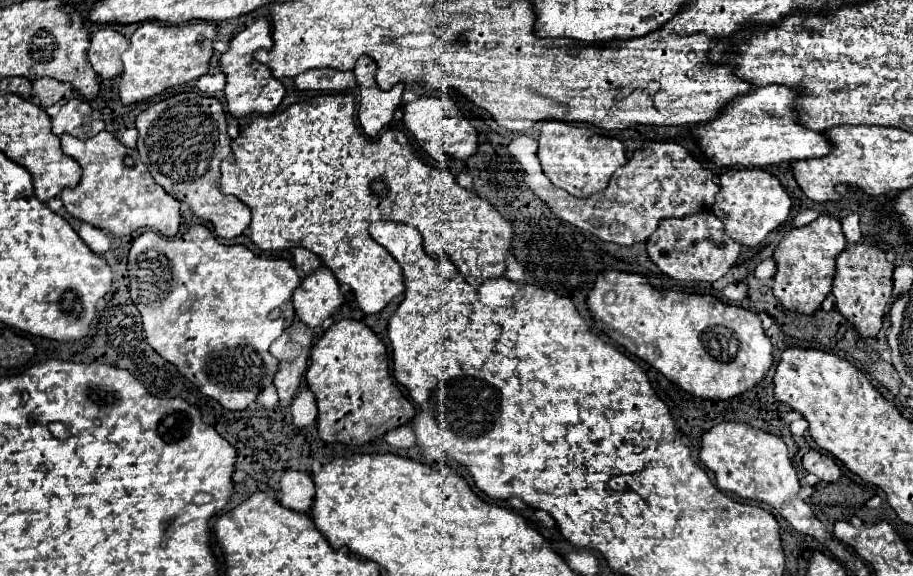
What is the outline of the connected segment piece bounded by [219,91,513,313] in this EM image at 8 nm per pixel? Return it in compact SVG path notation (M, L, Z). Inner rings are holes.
M351 91L345 93L325 93L325 95L317 95L311 97L307 101L295 103L291 107L287 107L285 111L277 113L277 115L269 115L269 117L253 117L251 123L239 133L237 139L233 139L233 161L231 163L223 163L221 167L221 193L225 195L235 195L237 199L241 199L253 213L251 225L249 225L249 237L251 241L265 251L277 251L277 249L291 249L291 247L305 247L309 251L313 251L315 255L319 255L323 259L323 265L327 265L335 277L339 279L339 283L347 283L351 285L353 293L355 293L355 301L357 305L365 311L365 313L379 313L395 295L403 293L405 285L403 285L403 275L401 275L401 267L399 263L381 247L377 245L367 227L371 221L375 219L389 219L389 221L401 221L401 223L409 223L413 227L419 229L419 233L423 235L425 243L427 243L427 253L429 255L439 255L439 257L447 257L453 261L453 265L459 269L459 273L465 277L467 283L471 285L479 285L485 279L491 277L501 277L505 273L505 259L509 255L509 243L511 243L511 235L513 229L511 225L501 217L501 213L485 199L479 199L473 191L461 187L455 179L453 173L449 171L439 171L427 163L423 163L423 159L415 153L415 149L411 147L407 135L403 131L397 129L387 129L385 135L379 135L377 139L365 139L365 135L359 131L359 127L355 127L355 95ZM375 181L383 181L385 189L383 191L375 191L373 183Z

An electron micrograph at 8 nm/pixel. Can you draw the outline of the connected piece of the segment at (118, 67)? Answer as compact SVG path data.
M103 25L93 37L89 47L89 61L99 77L111 79L123 71L121 53L129 47L129 41L113 27Z

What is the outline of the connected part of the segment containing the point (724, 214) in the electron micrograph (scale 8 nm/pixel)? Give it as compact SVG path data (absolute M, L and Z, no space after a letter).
M729 169L719 177L721 193L713 203L713 215L723 221L725 231L743 245L761 243L791 213L791 199L781 181L765 169Z

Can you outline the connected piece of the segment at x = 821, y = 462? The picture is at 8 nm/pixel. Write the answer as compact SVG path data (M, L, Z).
M811 449L803 455L803 467L807 473L817 475L821 481L837 481L841 477L841 469L837 467L835 459L827 451Z

